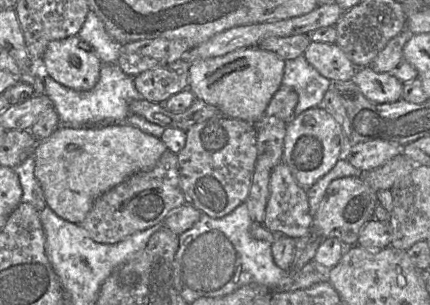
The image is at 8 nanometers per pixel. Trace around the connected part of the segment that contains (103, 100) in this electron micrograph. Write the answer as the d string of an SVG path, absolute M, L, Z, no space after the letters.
M35 62L35 66L29 71L43 81L44 93L52 101L61 126L124 123L130 115L130 102L143 98L135 87L134 77L126 75L117 64L101 63L100 78L88 91L75 91L61 85L44 72L39 62Z

